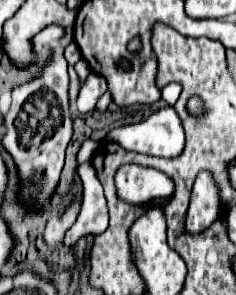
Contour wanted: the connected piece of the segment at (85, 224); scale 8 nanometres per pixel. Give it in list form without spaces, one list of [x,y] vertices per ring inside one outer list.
[[[84,162],[82,166],[78,166],[78,176],[80,176],[82,188],[84,188],[82,210],[80,210],[76,224],[64,236],[64,244],[72,247],[81,237],[99,235],[102,230],[108,228],[108,208],[106,208],[104,190],[102,190],[102,184],[96,178],[90,162]]]

